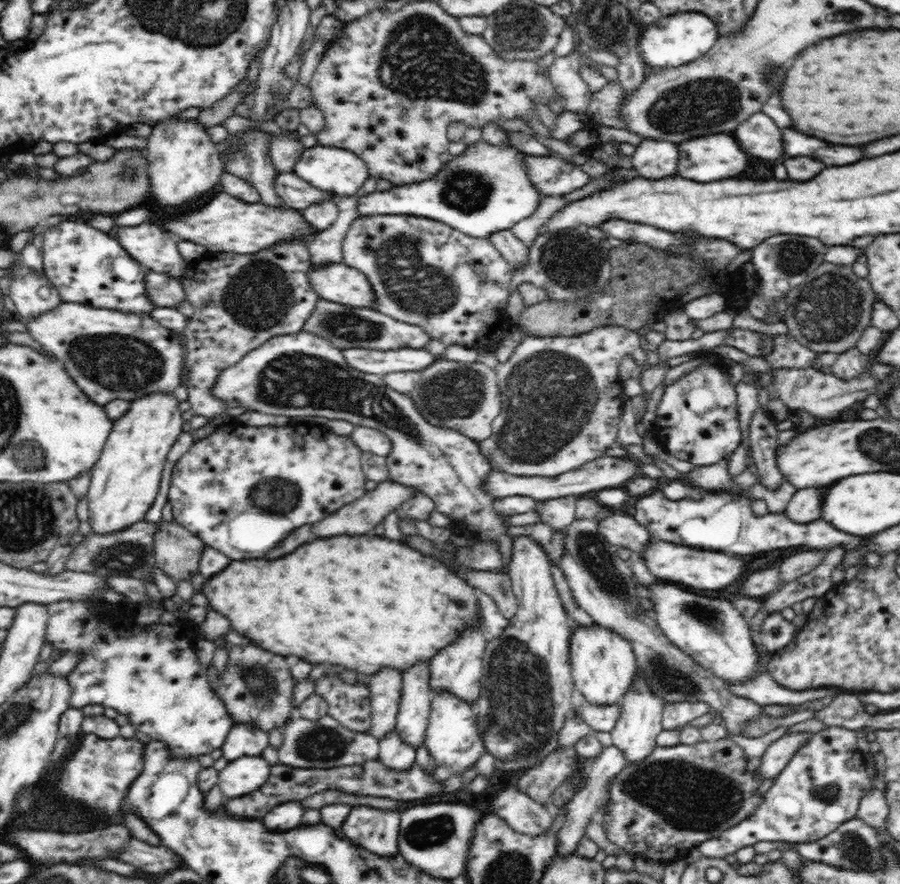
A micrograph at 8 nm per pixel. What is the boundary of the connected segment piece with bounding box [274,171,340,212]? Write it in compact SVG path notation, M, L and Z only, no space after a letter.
M293 171L277 172L274 190L286 207L300 212L308 208L308 206L312 206L312 204L326 202L326 200L335 201L340 197L337 194L314 188L311 184L294 174Z

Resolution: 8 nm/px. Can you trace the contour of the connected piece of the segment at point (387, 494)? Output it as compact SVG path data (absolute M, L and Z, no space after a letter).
M393 479L386 480L386 482L380 482L377 484L373 491L367 491L364 496L354 500L350 504L346 504L338 510L328 513L322 522L314 524L314 530L312 534L316 538L330 538L330 536L340 536L340 534L346 534L346 536L362 536L362 534L372 533L374 526L383 522L383 518L392 512L392 510L398 510L399 506L407 498L413 497L419 492L419 488L413 486L406 486L400 482L394 482Z

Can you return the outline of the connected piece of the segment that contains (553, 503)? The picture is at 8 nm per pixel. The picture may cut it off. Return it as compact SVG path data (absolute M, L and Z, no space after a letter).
M564 496L548 501L539 501L536 508L539 510L541 522L546 522L556 532L570 526L575 518L576 496Z

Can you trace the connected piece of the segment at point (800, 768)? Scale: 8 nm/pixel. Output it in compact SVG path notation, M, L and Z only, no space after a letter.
M826 726L812 738L798 748L798 752L790 758L786 768L780 771L775 783L763 795L762 802L758 804L756 812L736 824L733 828L726 830L719 838L701 842L698 846L703 858L724 858L728 854L734 854L744 847L752 847L756 842L776 842L781 840L784 843L816 842L825 838L828 834L834 833L842 822L856 818L860 800L870 792L872 781L866 773L866 761L863 752L858 749L857 731L846 730L841 726Z

